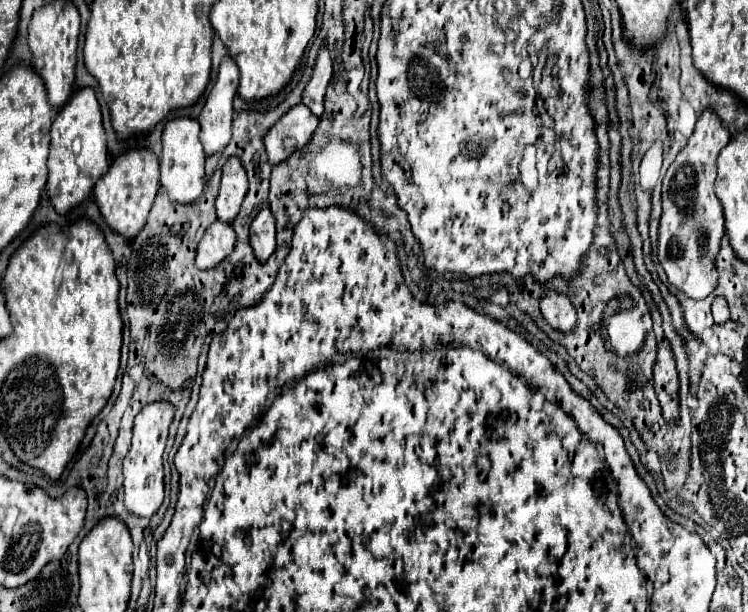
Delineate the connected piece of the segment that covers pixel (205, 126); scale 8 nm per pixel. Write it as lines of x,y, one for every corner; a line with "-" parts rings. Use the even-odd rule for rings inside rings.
226,57
220,65
218,81
212,87
204,109
198,117
200,121
200,141
206,155
214,155
226,147
232,135
232,117
234,117
234,97
238,91
240,71
234,59

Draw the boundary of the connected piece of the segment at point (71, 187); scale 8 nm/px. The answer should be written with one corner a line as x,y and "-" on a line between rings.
90,87
78,89
70,103
66,103
60,111
56,121
52,123
52,143
50,143
50,157
48,157
48,197
54,205
56,213
64,215
78,207
84,199
92,195
94,183
106,175
106,167
110,167
110,155
106,149
106,133
102,127
100,105
96,95

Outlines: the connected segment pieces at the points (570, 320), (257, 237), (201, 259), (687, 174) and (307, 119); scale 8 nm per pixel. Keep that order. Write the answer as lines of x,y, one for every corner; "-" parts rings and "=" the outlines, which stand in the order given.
546,289
546,293
540,297
540,311
554,329
568,333
576,327
576,309
572,301
556,289
=
264,207
250,227
250,245
258,261
266,261
276,249
276,219
270,207
=
214,221
206,229
206,233
198,245
196,267
198,269
216,267
222,259
226,259
226,255
230,255
230,251
234,249
234,243
236,243
234,227
224,221
=
702,111
698,125
686,147
670,165
662,185
662,217
658,235
658,261
666,271
668,281
692,299
708,297
718,287
716,255
724,237
722,205
716,197
716,161
730,141
730,133
722,127
714,111
=
302,103
294,105
264,137
270,163
278,165
292,151
304,147
312,139
318,123
320,119
308,107
304,107

